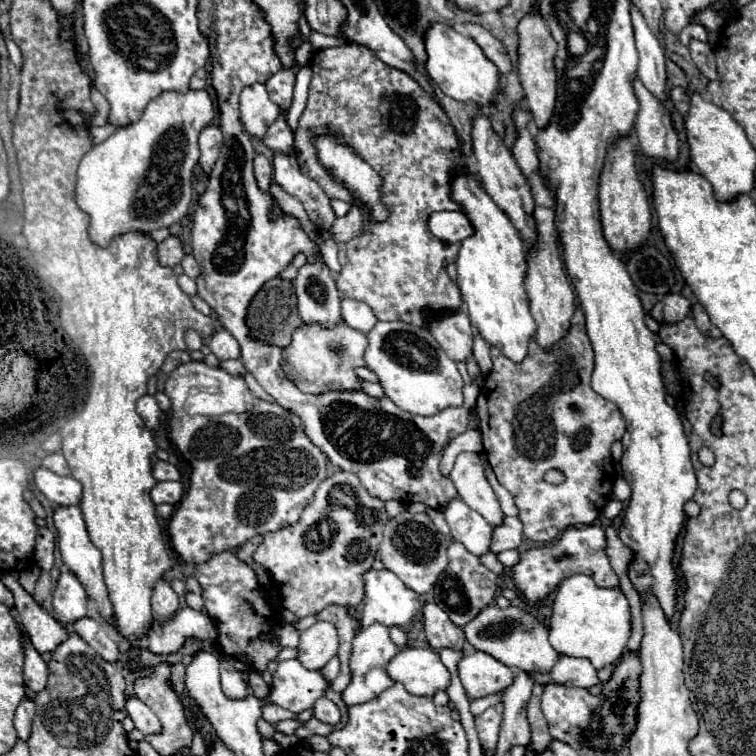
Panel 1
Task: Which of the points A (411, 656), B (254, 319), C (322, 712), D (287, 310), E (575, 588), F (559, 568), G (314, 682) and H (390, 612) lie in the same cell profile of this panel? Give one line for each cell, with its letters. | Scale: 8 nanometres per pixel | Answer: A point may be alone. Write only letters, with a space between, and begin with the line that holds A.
A
B D
C
E
F
G
H

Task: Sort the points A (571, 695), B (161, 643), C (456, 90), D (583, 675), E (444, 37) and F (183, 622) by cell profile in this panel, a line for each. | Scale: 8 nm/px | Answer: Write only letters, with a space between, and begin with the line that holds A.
A
B F
C E
D

